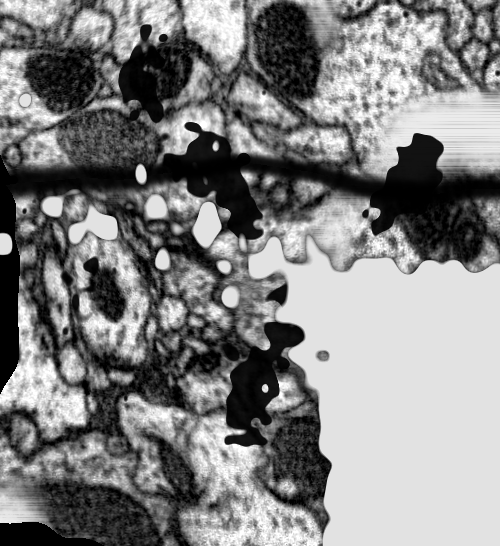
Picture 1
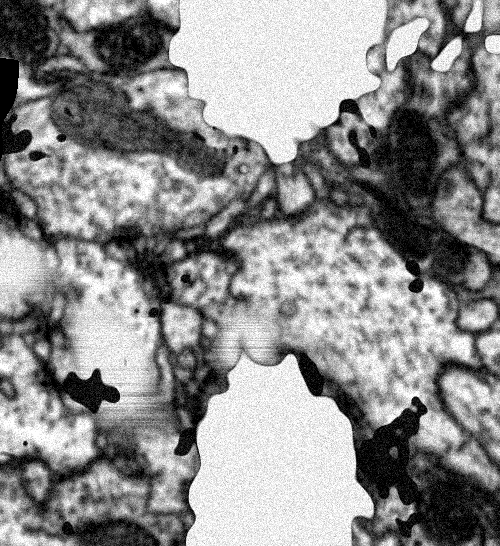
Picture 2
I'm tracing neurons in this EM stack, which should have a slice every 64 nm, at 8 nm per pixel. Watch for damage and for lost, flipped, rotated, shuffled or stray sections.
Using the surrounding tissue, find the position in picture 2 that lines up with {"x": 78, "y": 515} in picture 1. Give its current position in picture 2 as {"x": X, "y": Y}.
{"x": 94, "y": 542}

